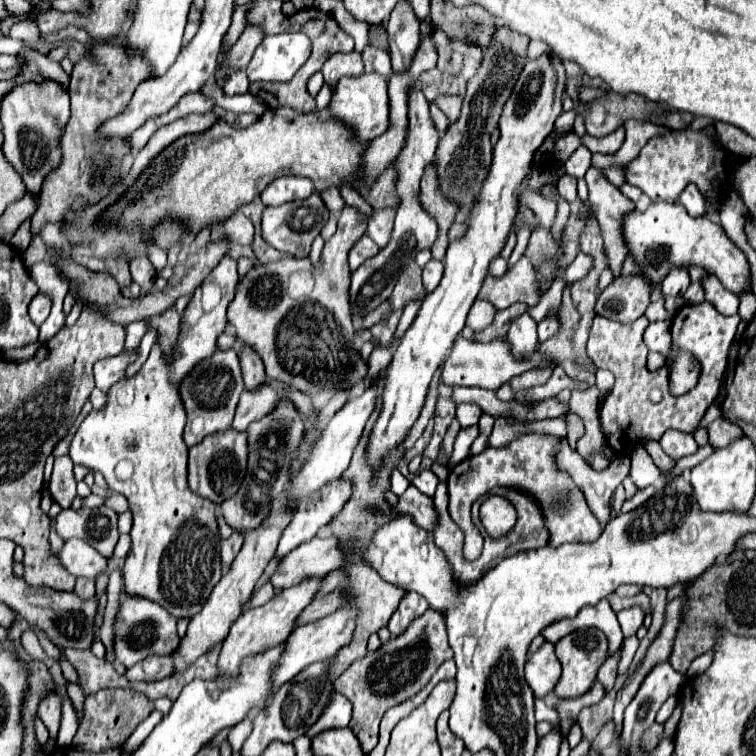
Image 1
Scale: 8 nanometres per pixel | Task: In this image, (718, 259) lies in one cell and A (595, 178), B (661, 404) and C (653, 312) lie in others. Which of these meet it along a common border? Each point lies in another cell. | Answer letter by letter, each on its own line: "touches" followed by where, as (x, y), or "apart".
A: touches (621, 232)
B: touches (618, 321)
C: touches (648, 305)

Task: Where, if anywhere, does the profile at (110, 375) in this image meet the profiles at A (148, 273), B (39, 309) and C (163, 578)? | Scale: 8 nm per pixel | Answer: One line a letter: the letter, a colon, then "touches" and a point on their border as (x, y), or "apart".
A: apart
B: apart
C: touches (114, 383)

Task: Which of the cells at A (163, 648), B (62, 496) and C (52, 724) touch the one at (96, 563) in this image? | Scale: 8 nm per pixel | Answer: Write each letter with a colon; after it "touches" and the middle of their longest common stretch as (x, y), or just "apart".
A: apart
B: apart
C: apart

